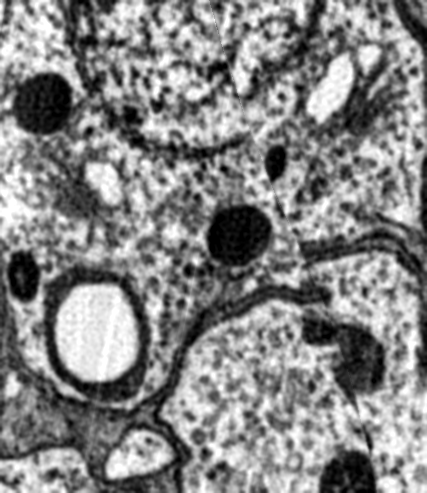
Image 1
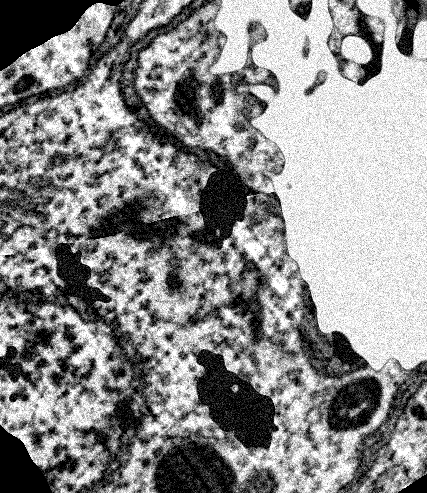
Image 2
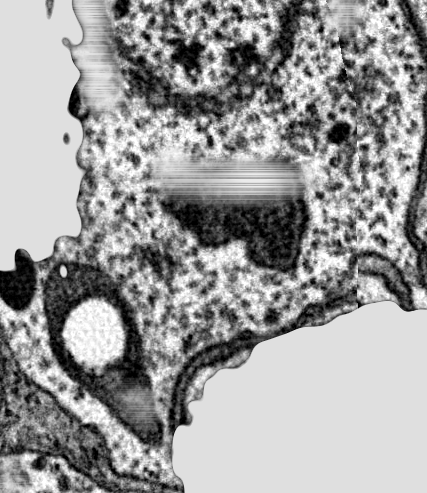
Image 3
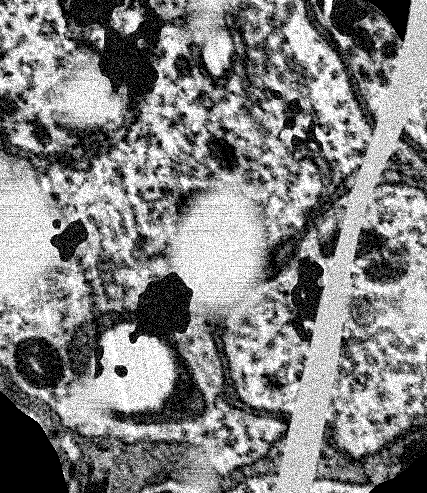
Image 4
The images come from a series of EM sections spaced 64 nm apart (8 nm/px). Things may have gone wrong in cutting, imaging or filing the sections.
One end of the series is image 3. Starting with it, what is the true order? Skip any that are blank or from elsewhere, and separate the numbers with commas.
3, 2, 4, 1

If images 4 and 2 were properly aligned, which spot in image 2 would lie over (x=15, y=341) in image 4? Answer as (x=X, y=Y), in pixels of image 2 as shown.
(x=330, y=432)

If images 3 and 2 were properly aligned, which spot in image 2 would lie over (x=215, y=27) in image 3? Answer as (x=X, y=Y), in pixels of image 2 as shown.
(x=35, y=373)

